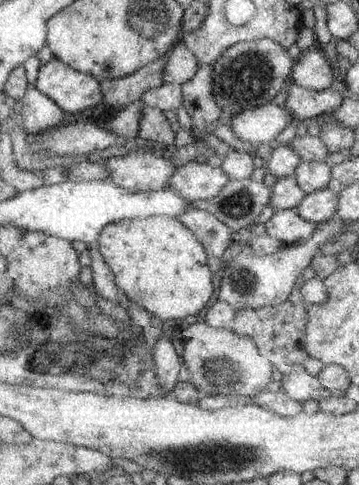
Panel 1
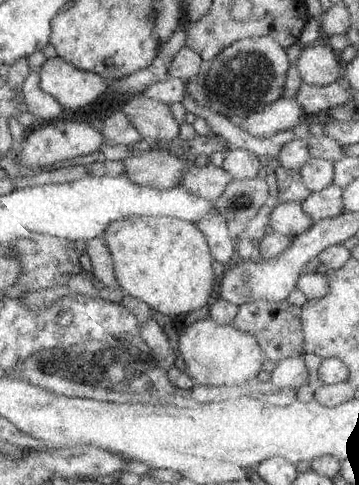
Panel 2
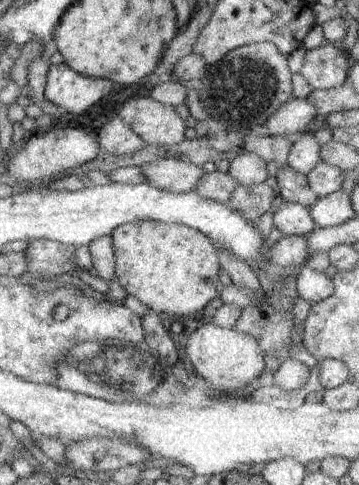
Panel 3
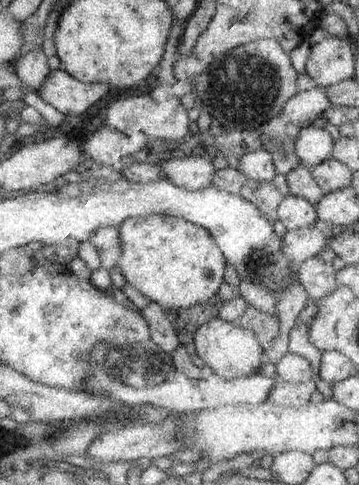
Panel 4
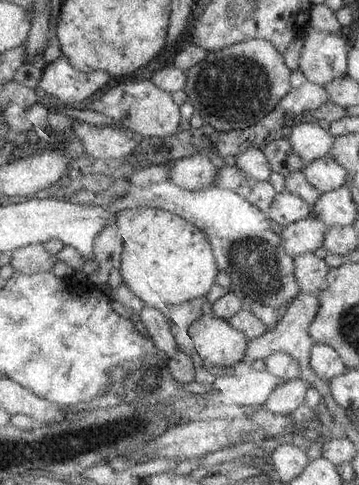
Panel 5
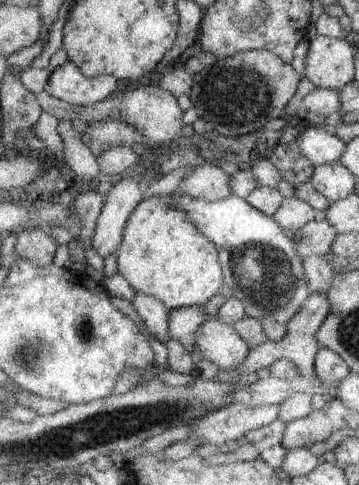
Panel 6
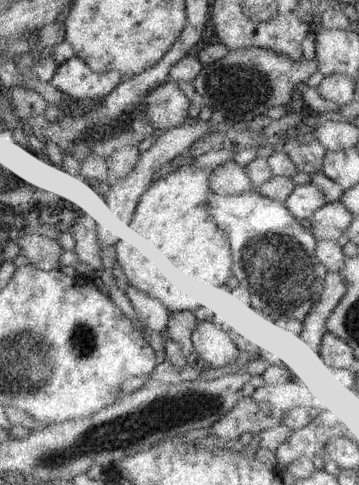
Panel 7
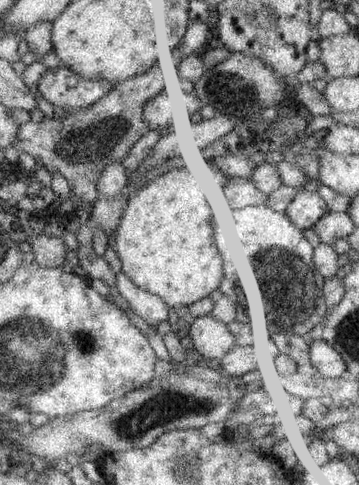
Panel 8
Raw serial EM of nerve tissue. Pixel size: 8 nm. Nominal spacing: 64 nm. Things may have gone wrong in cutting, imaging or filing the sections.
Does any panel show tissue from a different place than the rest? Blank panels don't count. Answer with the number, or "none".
none

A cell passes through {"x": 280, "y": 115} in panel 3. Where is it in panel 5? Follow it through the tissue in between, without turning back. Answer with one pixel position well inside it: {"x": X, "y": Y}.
{"x": 310, "y": 97}

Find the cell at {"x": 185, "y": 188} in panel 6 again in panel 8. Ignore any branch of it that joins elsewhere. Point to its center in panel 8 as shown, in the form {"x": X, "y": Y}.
{"x": 240, "y": 192}

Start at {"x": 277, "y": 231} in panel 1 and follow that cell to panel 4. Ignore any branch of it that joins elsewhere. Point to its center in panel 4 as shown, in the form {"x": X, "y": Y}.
{"x": 296, "y": 212}

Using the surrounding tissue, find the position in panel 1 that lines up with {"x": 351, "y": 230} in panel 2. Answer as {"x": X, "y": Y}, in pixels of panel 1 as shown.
{"x": 350, "y": 233}

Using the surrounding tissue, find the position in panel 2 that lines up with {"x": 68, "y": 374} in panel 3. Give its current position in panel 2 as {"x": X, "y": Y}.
{"x": 72, "y": 379}

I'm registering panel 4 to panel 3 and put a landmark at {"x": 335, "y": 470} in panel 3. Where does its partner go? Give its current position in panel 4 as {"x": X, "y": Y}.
{"x": 339, "y": 466}

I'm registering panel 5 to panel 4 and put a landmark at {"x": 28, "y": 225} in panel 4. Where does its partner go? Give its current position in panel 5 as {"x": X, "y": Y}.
{"x": 37, "y": 227}

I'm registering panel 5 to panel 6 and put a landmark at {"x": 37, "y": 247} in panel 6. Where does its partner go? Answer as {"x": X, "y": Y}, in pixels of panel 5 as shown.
{"x": 42, "y": 253}

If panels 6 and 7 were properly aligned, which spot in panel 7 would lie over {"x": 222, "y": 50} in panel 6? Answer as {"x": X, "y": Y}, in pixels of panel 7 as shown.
{"x": 228, "y": 43}

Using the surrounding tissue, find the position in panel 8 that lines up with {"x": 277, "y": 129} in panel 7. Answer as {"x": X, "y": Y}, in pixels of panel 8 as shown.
{"x": 276, "y": 136}

